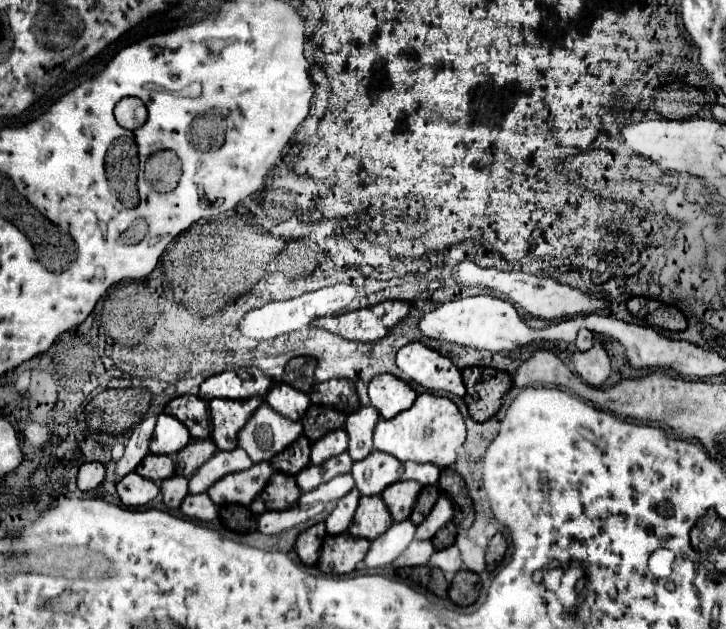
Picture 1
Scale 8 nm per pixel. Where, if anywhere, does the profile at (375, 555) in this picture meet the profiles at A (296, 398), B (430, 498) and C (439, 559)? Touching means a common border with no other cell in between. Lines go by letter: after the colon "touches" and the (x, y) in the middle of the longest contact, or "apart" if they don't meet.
A: apart
B: touches (412, 523)
C: apart

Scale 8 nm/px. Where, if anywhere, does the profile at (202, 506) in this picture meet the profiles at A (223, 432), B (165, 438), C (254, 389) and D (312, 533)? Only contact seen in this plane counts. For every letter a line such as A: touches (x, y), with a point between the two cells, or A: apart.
A: apart
B: apart
C: apart
D: apart

